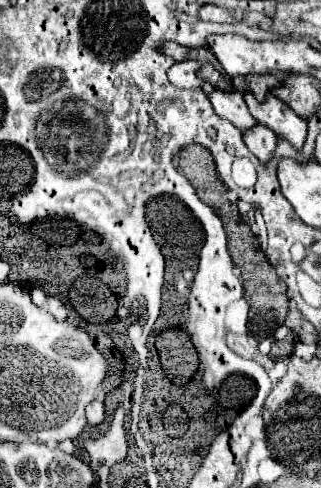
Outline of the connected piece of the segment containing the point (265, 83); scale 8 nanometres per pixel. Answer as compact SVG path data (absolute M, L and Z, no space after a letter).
M249 74L245 76L245 82L247 82L247 88L253 92L253 96L257 100L263 100L273 86L281 84L281 78L273 74Z

